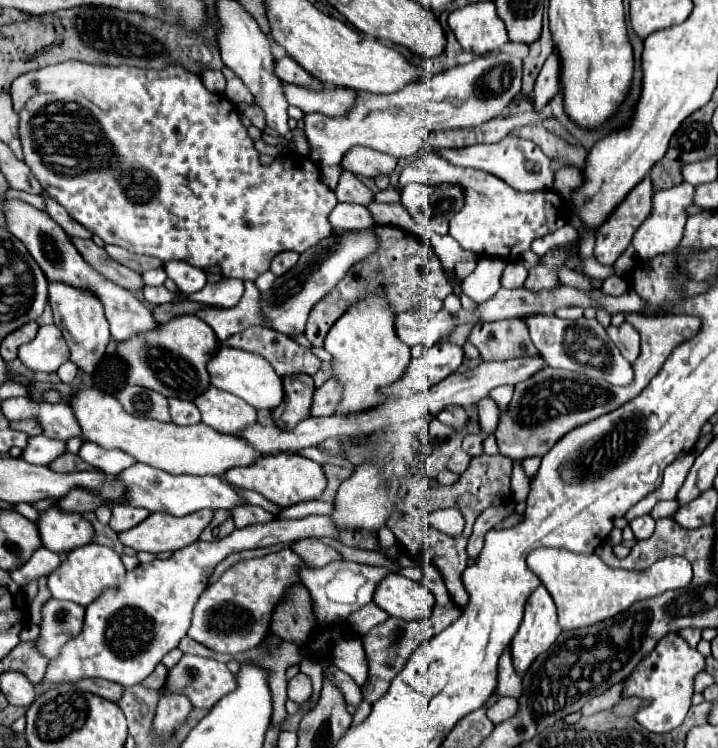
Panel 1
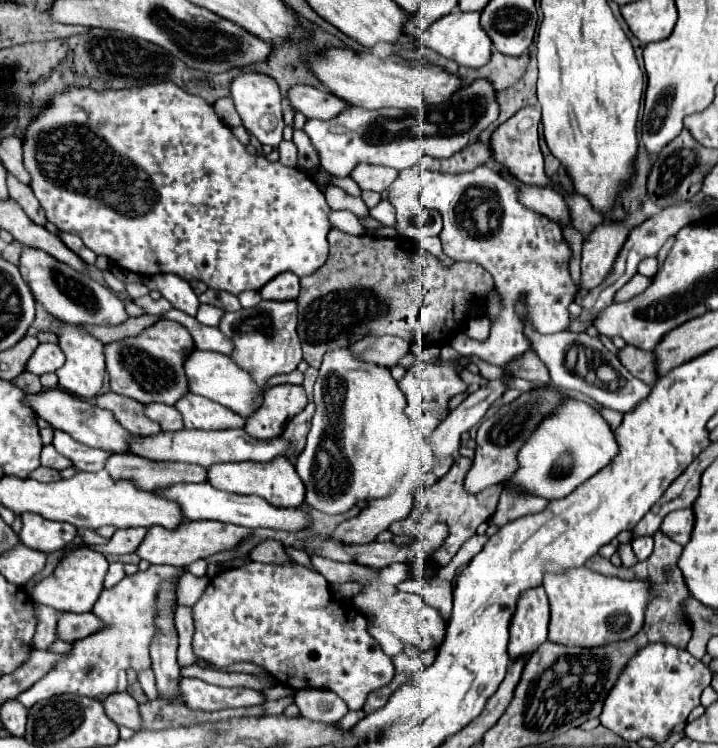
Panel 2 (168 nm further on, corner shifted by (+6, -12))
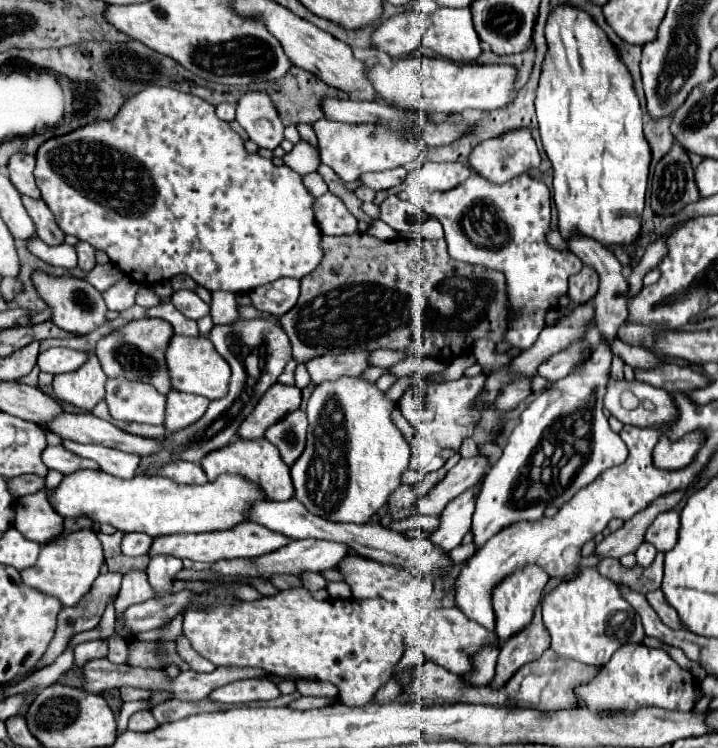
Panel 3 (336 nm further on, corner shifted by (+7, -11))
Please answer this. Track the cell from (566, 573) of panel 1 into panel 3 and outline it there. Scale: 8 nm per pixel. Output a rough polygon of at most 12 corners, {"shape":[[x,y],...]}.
{"shape":[[584,569],[542,603],[552,649],[600,667],[642,643],[618,585]]}

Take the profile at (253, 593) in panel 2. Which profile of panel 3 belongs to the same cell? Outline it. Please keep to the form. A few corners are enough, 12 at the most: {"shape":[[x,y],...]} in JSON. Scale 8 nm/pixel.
{"shape":[[304,587],[188,611],[216,667],[330,681],[360,707],[404,653],[394,603]]}

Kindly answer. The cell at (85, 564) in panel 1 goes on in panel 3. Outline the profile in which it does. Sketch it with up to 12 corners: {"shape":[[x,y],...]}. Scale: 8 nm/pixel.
{"shape":[[78,529],[42,545],[20,571],[72,607],[100,573],[102,543]]}

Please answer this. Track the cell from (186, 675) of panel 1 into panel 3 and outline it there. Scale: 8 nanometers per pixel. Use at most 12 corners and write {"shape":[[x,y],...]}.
{"shape":[[246,679],[212,691],[220,703],[252,703],[280,697],[272,679]]}

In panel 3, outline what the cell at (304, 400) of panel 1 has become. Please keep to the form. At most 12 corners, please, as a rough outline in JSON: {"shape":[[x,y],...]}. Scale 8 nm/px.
{"shape":[[274,383],[238,427],[242,439],[300,407],[300,391]]}

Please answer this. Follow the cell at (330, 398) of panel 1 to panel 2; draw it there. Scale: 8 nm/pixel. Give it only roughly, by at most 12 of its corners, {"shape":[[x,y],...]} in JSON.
{"shape":[[315,404],[287,424],[283,436],[297,444],[297,454],[307,440]]}

